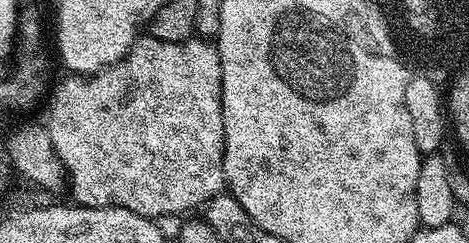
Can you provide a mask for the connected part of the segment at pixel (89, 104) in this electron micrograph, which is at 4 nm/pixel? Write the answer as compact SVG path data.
M149 34L139 35L134 45L127 50L123 60L109 64L100 72L83 78L70 74L58 88L54 101L50 104L50 124L48 131L52 138L54 152L62 163L68 177L69 199L83 208L123 208L151 218L174 216L177 212L186 212L189 208L201 209L214 196L223 195L226 188L224 178L224 118L222 117L222 75L217 47L209 39L191 38L184 42L160 42Z

